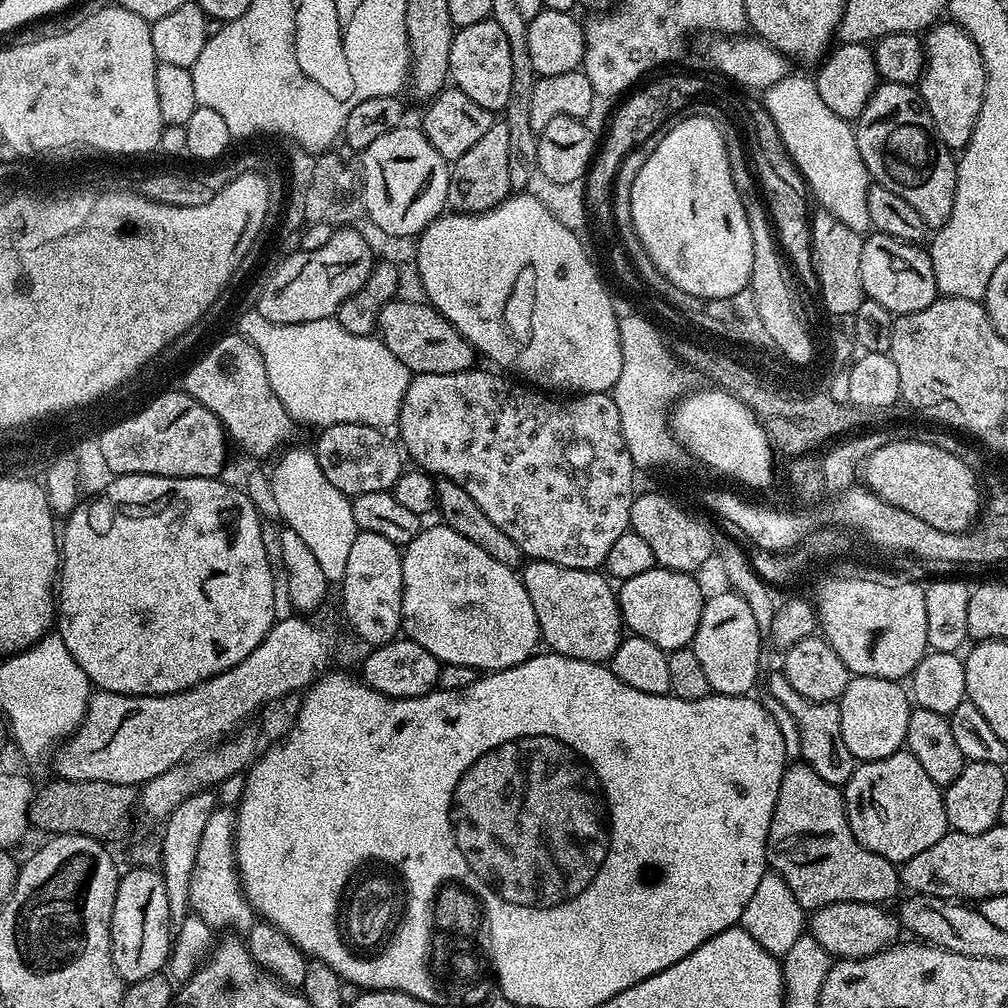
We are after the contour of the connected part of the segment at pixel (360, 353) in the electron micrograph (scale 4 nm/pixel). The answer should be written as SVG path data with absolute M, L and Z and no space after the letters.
M334 318L272 326L267 330L269 332L251 333L250 339L263 351L270 386L297 425L317 424L317 429L323 430L332 424L365 424L388 430L391 424L393 427L399 421L400 407L413 373L390 354L383 340L372 334L359 336L357 332L343 328Z

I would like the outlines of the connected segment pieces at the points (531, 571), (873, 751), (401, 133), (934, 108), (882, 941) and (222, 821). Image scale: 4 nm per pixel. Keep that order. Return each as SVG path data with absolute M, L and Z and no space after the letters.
M529 559L523 565L522 579L530 602L534 602L541 641L548 643L551 651L595 664L611 661L622 639L622 621L617 589L603 571L567 568L554 562Z
M852 676L838 703L842 714L842 739L857 762L881 760L905 747L906 722L910 722L913 705L909 689L901 681Z
M401 126L390 130L390 134L382 134L382 138L370 142L370 146L363 149L363 202L367 219L371 220L379 231L381 228L388 236L416 238L448 208L450 164L442 158L442 154L438 154L438 150L434 150L434 146L430 146L419 127L408 127Z
M944 23L933 24L923 37L924 72L918 81L918 91L924 102L924 111L932 119L940 140L949 150L963 150L970 142L970 134L974 134L978 110L982 110L986 74L974 38L957 23Z
M834 902L825 908L817 908L810 916L810 934L821 946L828 951L829 956L842 960L861 960L867 956L873 956L883 952L897 943L896 935L901 934L902 928L897 917L892 916L879 904L867 904L866 902Z
M220 806L210 814L198 848L193 878L190 880L189 902L191 911L200 915L211 929L228 928L224 930L246 934L257 923L258 913L242 891L240 869L236 863L236 832L237 817L233 809L231 812L230 809Z

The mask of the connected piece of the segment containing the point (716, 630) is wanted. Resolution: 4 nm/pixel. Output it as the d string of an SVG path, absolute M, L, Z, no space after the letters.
M734 590L720 592L717 596L709 595L704 601L702 618L698 622L696 637L692 639L690 647L694 654L698 654L698 662L702 662L702 670L706 678L710 678L712 692L721 696L742 696L751 693L756 684L756 675L762 665L762 637L758 630L758 622L754 620L754 610L750 610L746 598L738 595Z

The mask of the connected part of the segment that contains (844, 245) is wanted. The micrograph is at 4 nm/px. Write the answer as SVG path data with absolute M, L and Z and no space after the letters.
M817 207L811 217L812 261L818 278L818 295L829 317L850 315L850 310L854 310L854 306L862 306L865 299L856 298L856 288L846 288L852 286L852 280L856 280L856 268L862 268L862 246L865 237L850 230L846 222L838 222L838 218L834 218L834 214L824 208Z

